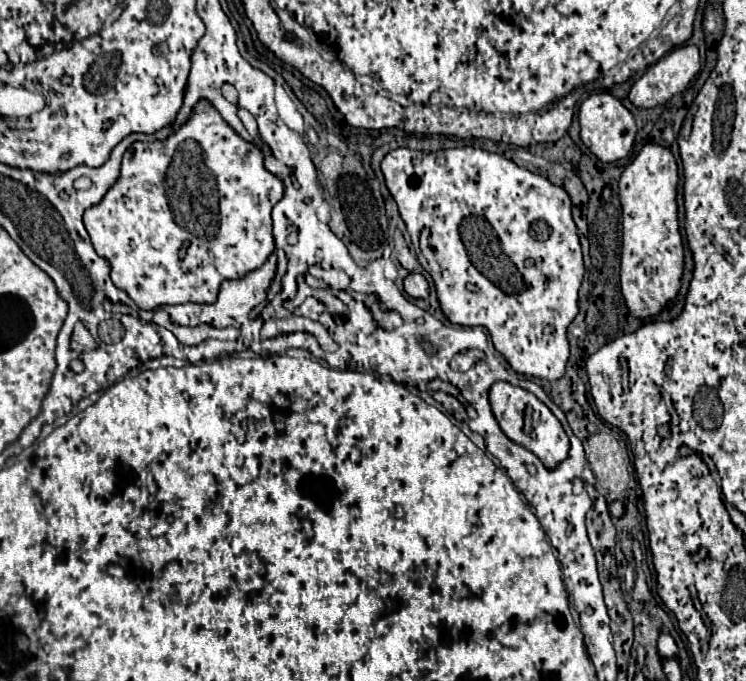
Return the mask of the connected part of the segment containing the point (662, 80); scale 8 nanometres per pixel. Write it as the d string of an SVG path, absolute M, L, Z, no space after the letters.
M685 45L657 63L653 63L629 91L629 99L637 107L657 107L687 89L699 71L699 51L695 45Z

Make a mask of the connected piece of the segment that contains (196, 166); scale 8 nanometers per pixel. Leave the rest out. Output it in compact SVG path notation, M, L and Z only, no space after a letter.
M197 103L193 117L173 135L169 135L165 141L155 141L155 143L133 143L125 155L123 155L123 165L121 165L121 175L117 183L107 191L105 199L97 207L89 207L83 215L83 223L89 231L91 243L97 251L99 257L107 259L111 265L111 281L123 289L141 309L155 309L159 305L181 305L181 303L213 303L219 285L225 279L237 279L243 277L245 273L261 267L265 259L273 253L273 235L271 235L271 207L283 197L283 187L281 181L263 167L263 155L261 149L243 141L225 121L223 117L209 107L209 103Z

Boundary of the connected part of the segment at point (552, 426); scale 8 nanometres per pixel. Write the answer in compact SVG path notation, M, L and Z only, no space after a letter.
M497 381L489 389L489 403L491 403L493 415L495 415L501 431L517 445L535 453L543 461L545 467L555 467L557 463L561 463L567 457L569 437L565 435L557 417L533 393L529 393L521 387L515 387L507 381Z

